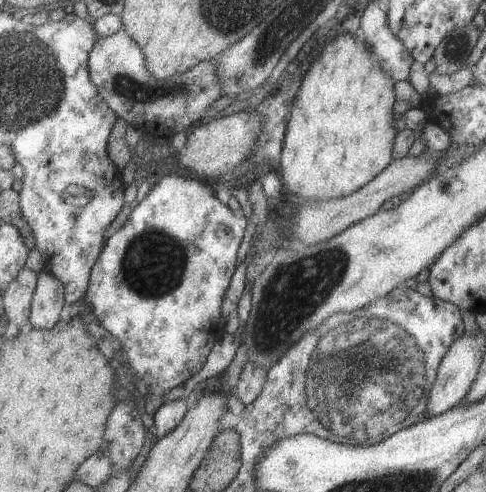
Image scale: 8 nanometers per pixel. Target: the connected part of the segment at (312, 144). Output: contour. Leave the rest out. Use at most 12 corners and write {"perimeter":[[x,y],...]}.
{"perimeter":[[358,33],[308,66],[275,165],[347,196],[393,160],[393,79]]}

